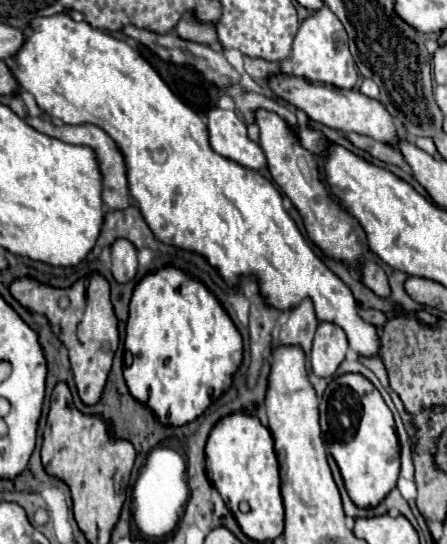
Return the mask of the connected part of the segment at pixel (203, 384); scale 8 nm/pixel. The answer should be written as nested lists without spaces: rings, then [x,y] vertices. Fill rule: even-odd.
[[[164,267],[152,275],[146,275],[134,289],[130,301],[130,317],[126,325],[124,347],[132,353],[134,361],[124,369],[126,385],[142,405],[148,405],[160,425],[184,427],[198,419],[214,399],[222,397],[242,363],[242,337],[218,299],[198,281],[190,279],[174,267]]]

